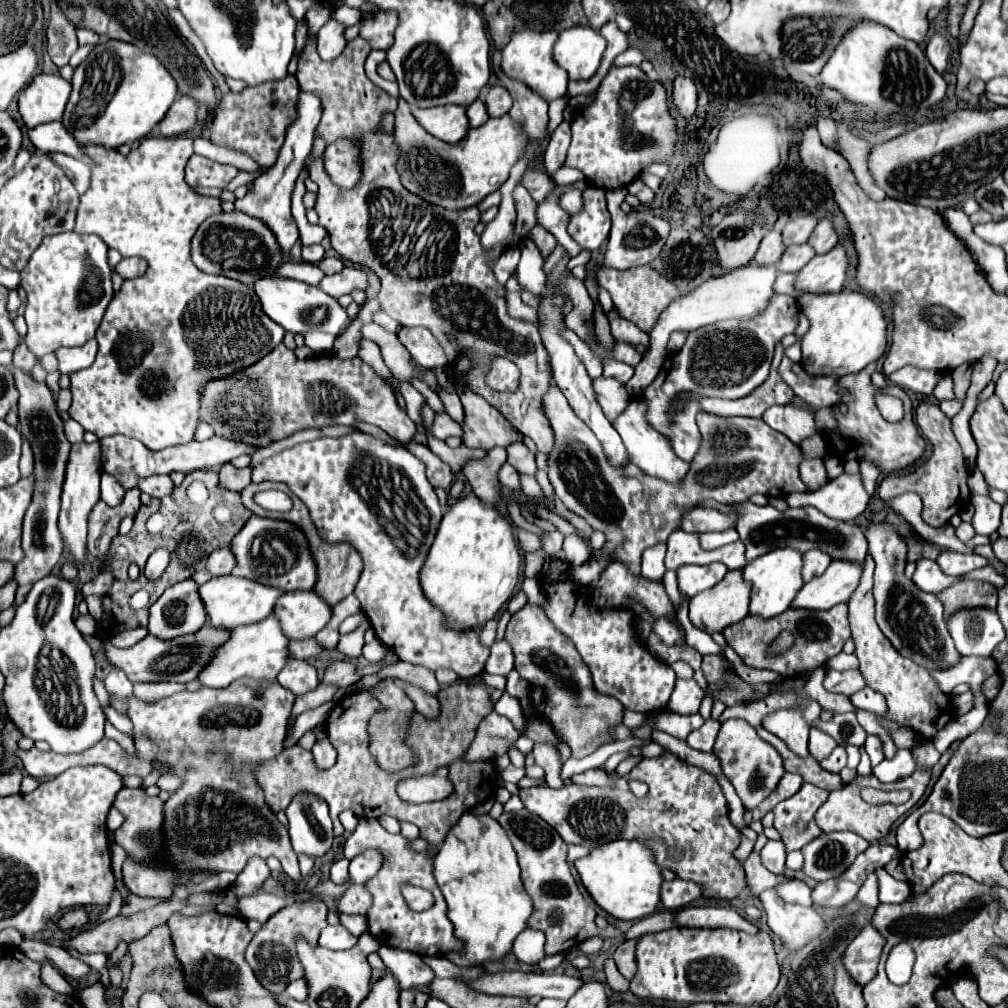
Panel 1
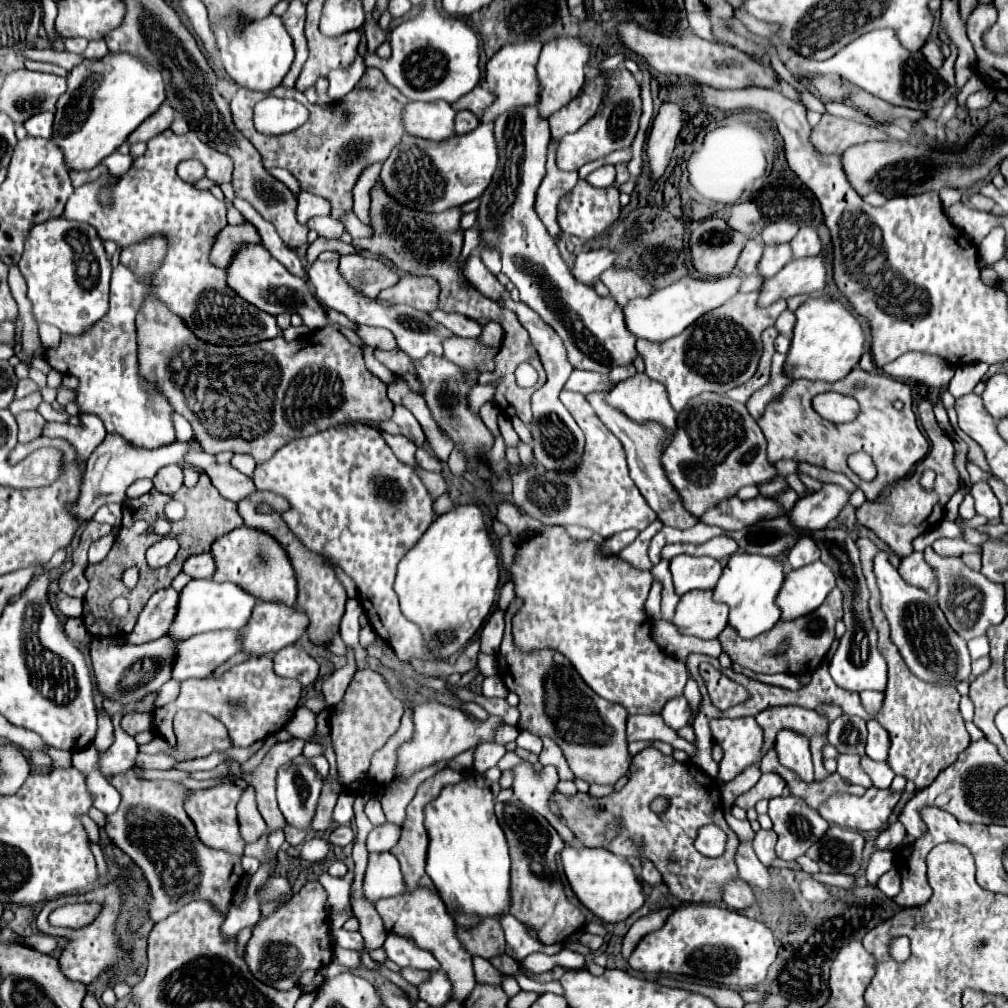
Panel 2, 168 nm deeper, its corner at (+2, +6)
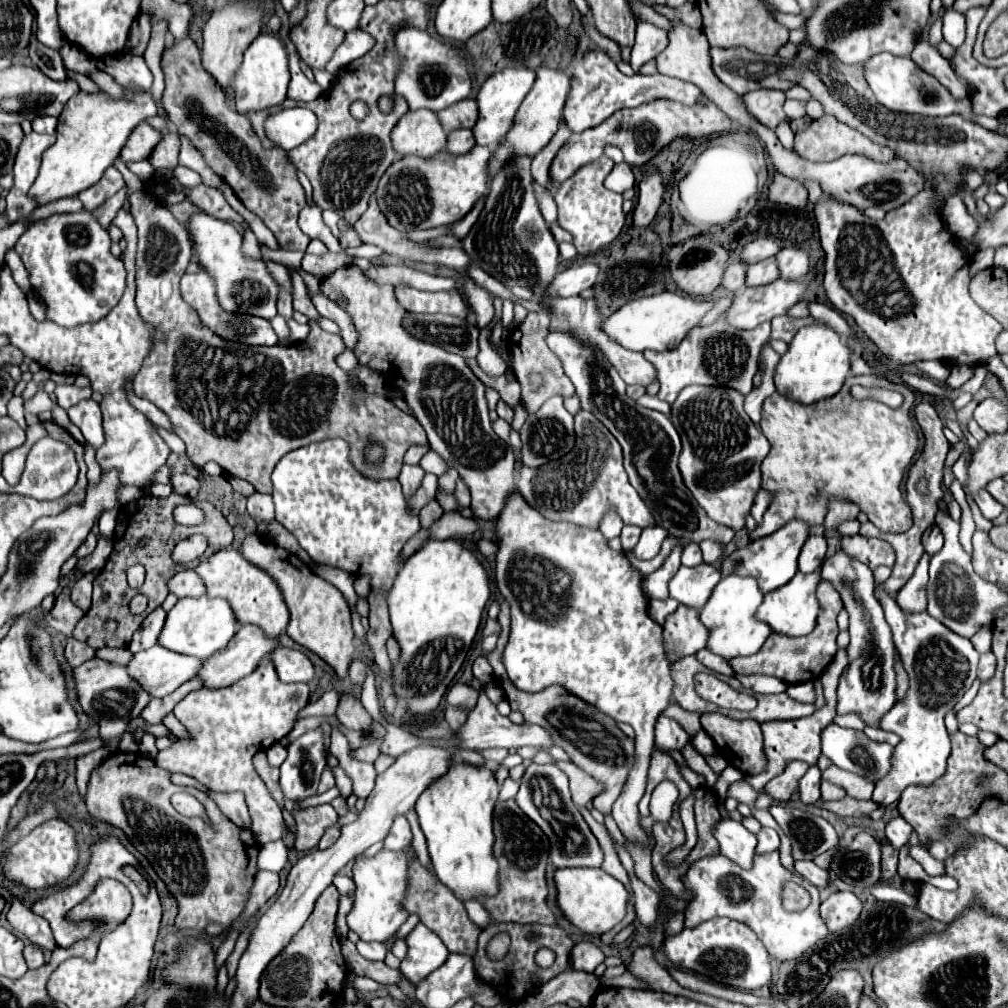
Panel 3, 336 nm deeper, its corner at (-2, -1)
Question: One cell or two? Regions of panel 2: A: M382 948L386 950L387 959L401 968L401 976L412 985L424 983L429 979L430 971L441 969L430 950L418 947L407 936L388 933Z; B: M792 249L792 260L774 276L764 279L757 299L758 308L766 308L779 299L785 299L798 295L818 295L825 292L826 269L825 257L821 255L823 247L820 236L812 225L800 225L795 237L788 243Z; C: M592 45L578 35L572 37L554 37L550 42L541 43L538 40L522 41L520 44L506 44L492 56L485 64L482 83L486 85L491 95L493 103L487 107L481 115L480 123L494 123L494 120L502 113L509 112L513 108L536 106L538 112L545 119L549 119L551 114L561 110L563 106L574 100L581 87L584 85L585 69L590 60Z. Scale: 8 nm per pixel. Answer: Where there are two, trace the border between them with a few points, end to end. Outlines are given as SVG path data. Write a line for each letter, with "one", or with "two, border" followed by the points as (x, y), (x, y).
A: two, border (401, 968), (408, 966), (429, 971)
B: two, border (820, 254), (806, 256), (792, 259)
C: two, border (544, 45), (535, 64), (536, 76), (540, 87), (539, 99), (536, 105)

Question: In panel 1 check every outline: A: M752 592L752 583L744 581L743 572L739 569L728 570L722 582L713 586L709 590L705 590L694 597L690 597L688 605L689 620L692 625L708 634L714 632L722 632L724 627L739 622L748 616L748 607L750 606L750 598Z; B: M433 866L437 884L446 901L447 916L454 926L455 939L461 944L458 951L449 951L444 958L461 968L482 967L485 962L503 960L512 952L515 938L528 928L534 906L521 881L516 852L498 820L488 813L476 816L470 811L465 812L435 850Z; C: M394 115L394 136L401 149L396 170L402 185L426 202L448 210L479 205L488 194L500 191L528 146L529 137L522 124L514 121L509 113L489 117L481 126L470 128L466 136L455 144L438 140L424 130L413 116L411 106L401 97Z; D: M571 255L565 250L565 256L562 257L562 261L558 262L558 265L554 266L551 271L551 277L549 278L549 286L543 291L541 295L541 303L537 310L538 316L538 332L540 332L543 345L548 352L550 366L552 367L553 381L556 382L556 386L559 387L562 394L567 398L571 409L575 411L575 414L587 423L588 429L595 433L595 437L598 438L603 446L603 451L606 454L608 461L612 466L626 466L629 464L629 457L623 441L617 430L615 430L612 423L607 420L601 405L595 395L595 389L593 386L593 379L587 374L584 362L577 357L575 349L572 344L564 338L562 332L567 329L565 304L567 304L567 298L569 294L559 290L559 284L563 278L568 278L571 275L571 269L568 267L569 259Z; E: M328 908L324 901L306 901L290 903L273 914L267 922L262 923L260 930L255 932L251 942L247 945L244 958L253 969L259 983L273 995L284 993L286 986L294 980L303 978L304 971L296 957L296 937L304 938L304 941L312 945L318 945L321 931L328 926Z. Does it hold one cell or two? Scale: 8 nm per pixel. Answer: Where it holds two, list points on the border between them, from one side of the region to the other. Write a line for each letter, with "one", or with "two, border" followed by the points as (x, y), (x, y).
A: one
B: one
C: one
D: one
E: one

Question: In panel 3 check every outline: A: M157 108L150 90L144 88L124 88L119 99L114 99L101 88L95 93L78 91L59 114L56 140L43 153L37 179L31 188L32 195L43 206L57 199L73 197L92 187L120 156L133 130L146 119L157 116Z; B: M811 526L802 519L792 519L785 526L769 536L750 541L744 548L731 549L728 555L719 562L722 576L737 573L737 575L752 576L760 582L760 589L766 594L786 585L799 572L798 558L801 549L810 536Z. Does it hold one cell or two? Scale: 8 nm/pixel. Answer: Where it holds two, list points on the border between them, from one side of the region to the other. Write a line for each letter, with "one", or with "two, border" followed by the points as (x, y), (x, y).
A: one
B: one

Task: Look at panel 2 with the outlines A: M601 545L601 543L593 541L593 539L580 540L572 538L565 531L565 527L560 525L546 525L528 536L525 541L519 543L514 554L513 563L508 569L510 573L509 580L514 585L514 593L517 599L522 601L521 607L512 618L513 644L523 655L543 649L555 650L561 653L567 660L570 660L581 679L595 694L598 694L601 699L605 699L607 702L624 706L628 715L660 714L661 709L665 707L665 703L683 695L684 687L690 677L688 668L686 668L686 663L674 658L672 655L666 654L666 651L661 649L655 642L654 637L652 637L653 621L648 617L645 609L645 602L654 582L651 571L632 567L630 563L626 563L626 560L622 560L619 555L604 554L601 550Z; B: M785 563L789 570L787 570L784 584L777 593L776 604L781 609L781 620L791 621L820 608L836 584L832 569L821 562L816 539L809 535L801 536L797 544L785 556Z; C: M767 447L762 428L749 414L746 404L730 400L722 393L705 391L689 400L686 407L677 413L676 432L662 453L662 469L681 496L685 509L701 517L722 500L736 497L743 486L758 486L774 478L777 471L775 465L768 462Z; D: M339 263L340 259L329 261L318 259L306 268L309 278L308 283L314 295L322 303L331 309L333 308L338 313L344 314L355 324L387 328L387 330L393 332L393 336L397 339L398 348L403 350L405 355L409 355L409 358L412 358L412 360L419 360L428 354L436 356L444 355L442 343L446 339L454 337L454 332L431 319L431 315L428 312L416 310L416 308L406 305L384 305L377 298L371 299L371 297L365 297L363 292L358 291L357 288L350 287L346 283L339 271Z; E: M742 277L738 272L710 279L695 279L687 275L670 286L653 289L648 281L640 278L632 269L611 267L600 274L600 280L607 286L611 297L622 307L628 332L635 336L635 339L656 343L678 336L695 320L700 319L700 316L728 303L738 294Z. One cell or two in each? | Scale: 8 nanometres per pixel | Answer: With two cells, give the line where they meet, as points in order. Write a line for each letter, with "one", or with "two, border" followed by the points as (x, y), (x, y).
A: one
B: two, border (819, 559), (804, 566), (789, 569)
C: one
D: one
E: two, border (654, 290), (647, 295), (630, 299), (622, 307)

